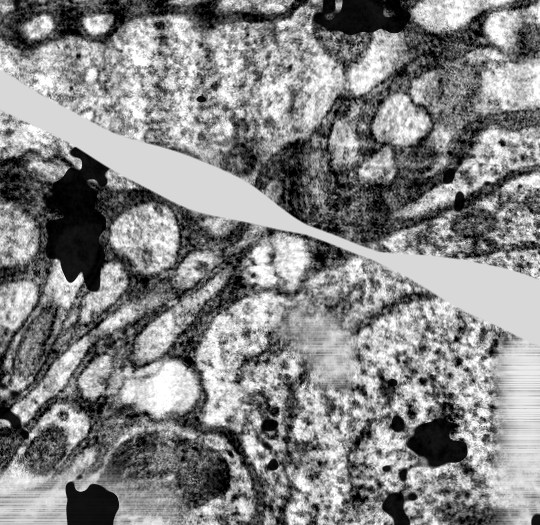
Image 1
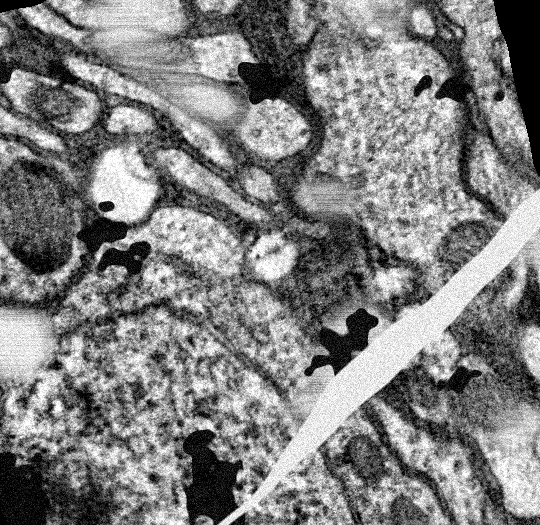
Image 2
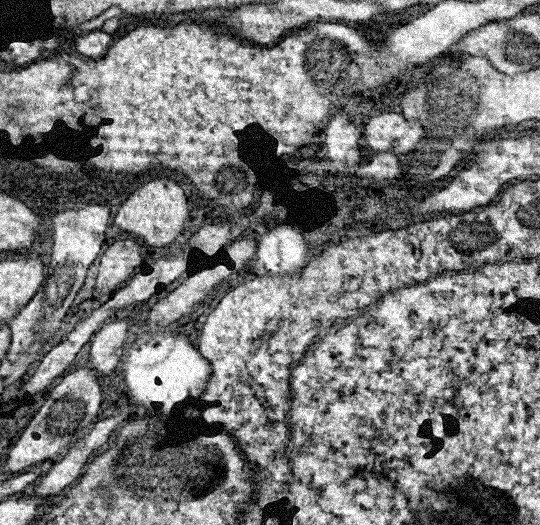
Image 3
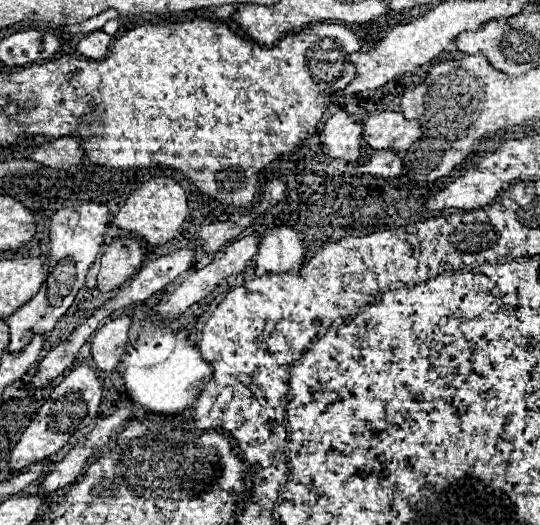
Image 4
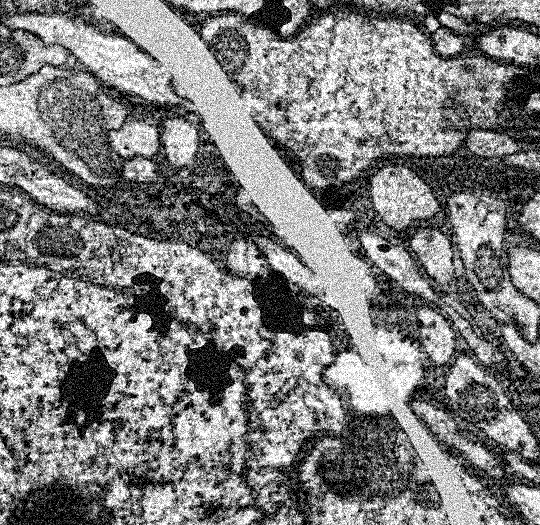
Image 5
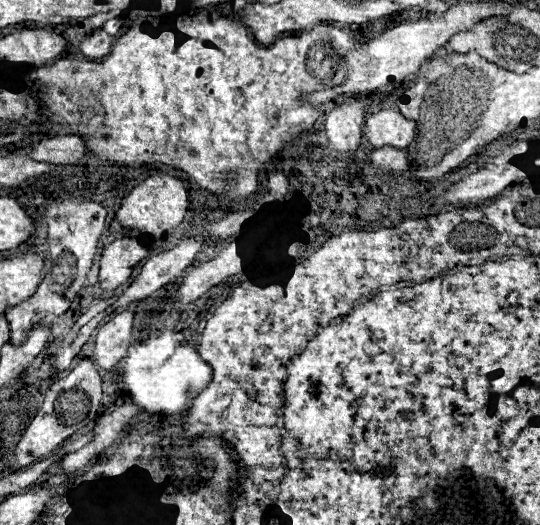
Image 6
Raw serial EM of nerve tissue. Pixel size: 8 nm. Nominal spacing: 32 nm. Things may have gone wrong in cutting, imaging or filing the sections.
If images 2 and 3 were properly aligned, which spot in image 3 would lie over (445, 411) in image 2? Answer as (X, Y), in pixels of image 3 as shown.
(447, 147)

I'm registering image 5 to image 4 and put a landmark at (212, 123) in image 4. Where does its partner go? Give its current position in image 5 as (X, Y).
(341, 114)

